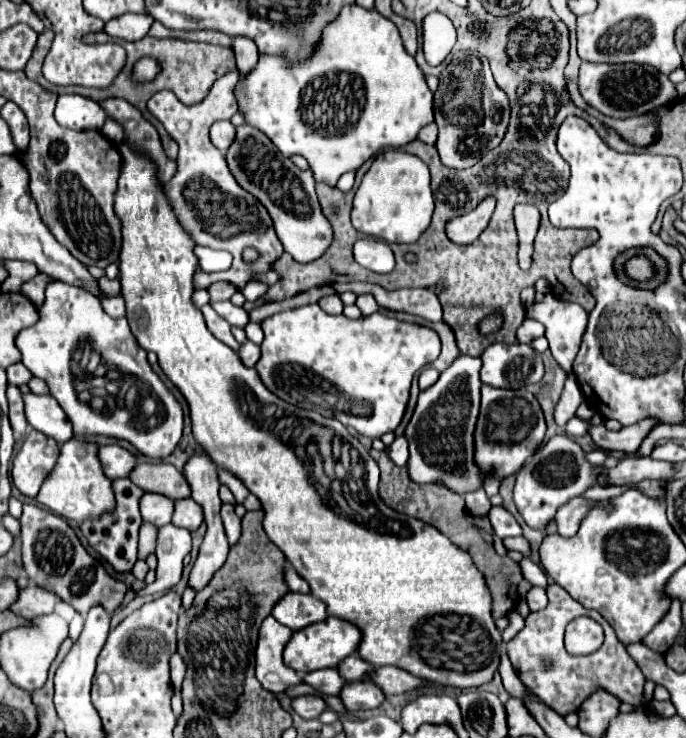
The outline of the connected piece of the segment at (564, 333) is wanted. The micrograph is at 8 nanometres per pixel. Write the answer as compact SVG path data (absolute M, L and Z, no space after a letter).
M550 293L545 294L542 303L526 307L526 313L546 327L546 339L554 359L566 373L572 373L572 361L578 353L588 313L580 305L562 301Z

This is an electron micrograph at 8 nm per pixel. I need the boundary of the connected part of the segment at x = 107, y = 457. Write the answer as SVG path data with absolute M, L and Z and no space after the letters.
M106 445L100 447L100 461L106 477L122 479L128 477L128 473L132 473L132 469L138 465L138 455L120 445Z

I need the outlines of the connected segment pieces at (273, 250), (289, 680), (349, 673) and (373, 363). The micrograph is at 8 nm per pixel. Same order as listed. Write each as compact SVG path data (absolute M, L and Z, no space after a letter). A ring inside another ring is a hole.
M238 71L220 77L214 83L208 97L198 105L180 103L172 91L158 91L148 101L148 109L152 111L152 115L158 121L162 121L162 125L172 135L172 139L180 145L178 173L170 183L166 183L166 195L170 197L180 223L194 237L198 245L206 243L202 247L226 249L234 257L234 263L228 271L222 273L196 271L194 275L196 289L208 287L216 281L228 281L236 289L242 289L254 275L270 271L274 261L280 259L280 255L284 253L268 211L264 209L264 205L260 205L260 201L256 201L256 197L240 189L240 185L236 183L236 179L228 169L224 153L220 153L210 141L212 123L232 117L238 111L236 95L234 95L236 83L238 83ZM244 247L256 247L260 251L260 259L254 265L246 265L242 261Z
M274 617L264 619L256 647L256 679L274 695L286 693L286 689L304 683L302 675L286 667L282 661L282 651L290 637L292 629L280 625Z
M350 655L348 659L344 659L340 665L338 665L338 669L340 669L340 675L348 681L348 683L352 683L352 681L364 681L364 679L370 679L370 673L372 673L372 665L370 663L366 663L366 661L362 661L358 655Z
M316 303L272 315L262 323L262 329L264 343L260 345L262 353L256 371L264 385L280 399L324 417L336 417L342 425L354 427L360 435L370 439L378 439L400 425L410 399L414 373L440 355L440 339L430 327L398 321L382 313L360 319L328 315Z

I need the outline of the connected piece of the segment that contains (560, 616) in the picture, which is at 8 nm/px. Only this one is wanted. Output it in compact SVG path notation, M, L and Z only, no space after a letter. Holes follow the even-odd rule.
M550 583L546 591L548 591L548 599L550 599L548 607L538 613L530 613L526 619L526 627L512 641L508 641L508 647L506 647L508 659L510 659L512 667L516 669L516 673L520 675L522 683L560 715L578 711L580 705L596 689L604 689L604 691L612 693L614 697L618 697L620 701L638 707L644 699L646 679L644 679L640 667L636 665L636 661L632 661L632 657L628 657L626 647L618 641L618 637L616 637L614 629L608 625L608 621L604 621L604 617L600 613L582 607L568 593L564 593L564 589L556 583ZM582 615L598 621L604 629L606 639L604 639L604 645L596 653L586 655L586 657L570 657L564 649L564 629L572 619L582 617Z

